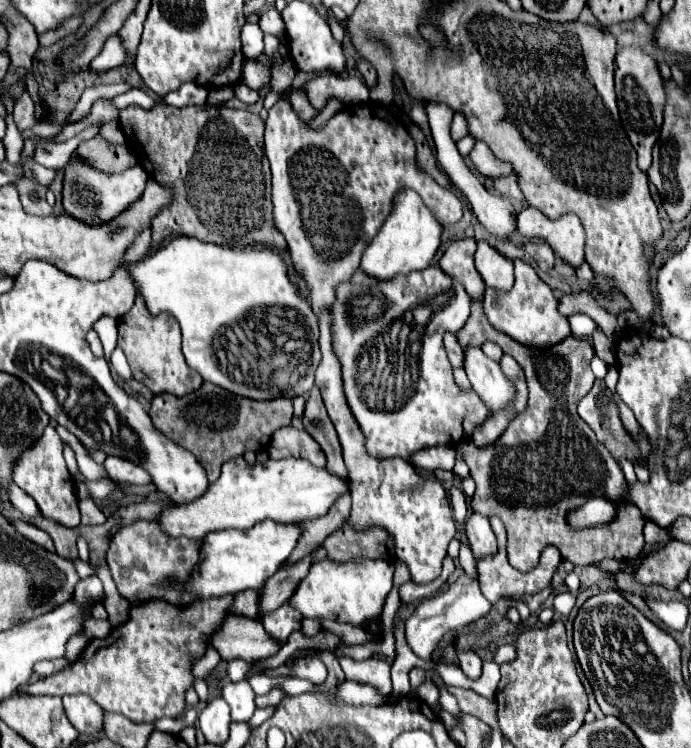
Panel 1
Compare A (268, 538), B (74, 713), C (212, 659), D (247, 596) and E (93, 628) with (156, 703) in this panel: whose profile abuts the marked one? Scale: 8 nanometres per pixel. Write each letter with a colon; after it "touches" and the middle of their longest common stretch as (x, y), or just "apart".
A: touches (215, 596)
B: touches (87, 695)
C: touches (195, 660)
D: touches (234, 602)
E: touches (101, 637)

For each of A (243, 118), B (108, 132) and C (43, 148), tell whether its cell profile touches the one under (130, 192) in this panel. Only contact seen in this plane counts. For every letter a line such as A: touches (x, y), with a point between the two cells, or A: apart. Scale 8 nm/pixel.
A: touches (144, 170)
B: apart
C: touches (68, 159)

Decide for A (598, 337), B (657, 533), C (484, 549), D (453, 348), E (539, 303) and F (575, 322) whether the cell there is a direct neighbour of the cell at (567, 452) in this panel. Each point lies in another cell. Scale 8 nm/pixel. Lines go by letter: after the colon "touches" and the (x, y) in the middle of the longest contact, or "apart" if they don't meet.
A: touches (592, 346)
B: touches (643, 535)
C: touches (481, 514)
D: touches (457, 340)
E: touches (512, 337)
F: touches (579, 337)

